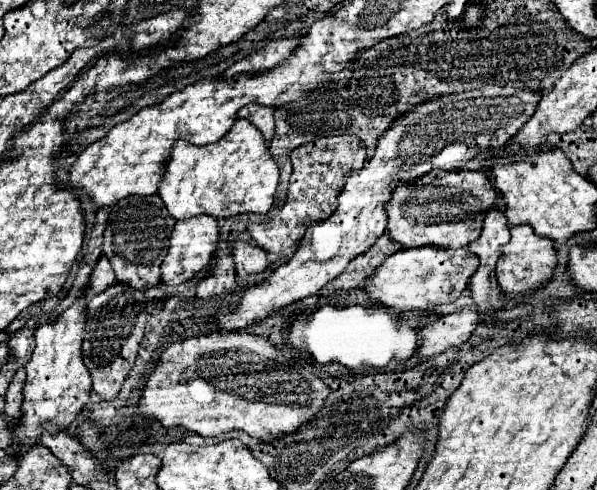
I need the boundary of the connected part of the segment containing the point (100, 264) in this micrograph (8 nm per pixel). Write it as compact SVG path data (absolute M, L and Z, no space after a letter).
M100 255L96 265L94 265L94 271L90 273L90 295L96 295L98 291L104 291L104 287L110 285L110 283L116 283L114 271L110 267L108 257Z

